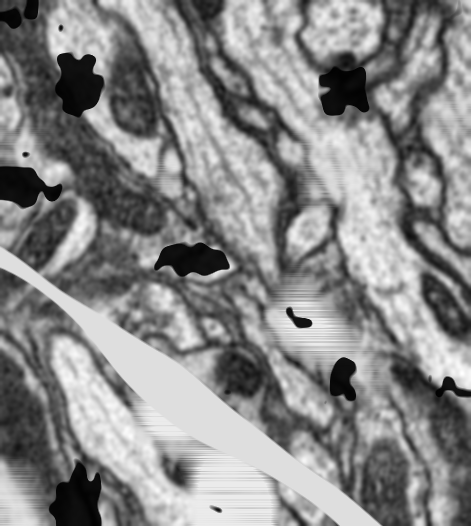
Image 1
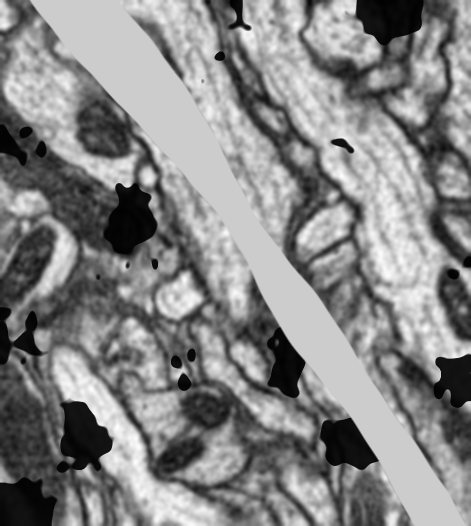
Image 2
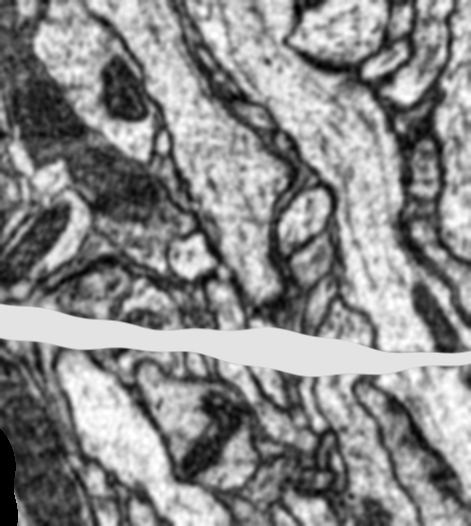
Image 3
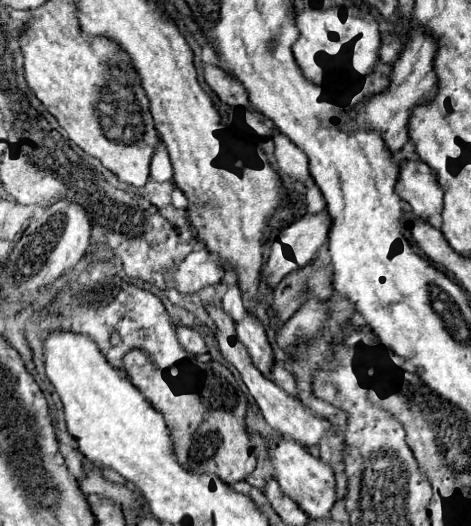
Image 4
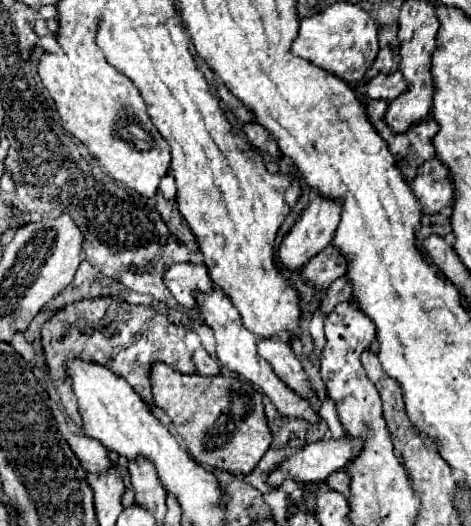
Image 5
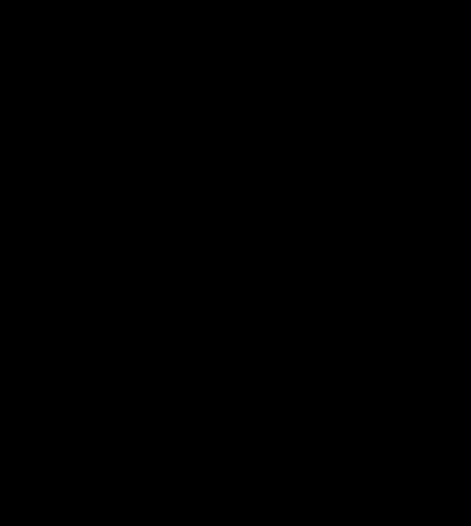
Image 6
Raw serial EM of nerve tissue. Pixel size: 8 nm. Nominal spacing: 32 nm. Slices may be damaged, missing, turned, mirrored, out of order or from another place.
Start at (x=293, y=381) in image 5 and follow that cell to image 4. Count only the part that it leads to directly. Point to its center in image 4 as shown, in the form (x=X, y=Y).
(x=250, y=332)

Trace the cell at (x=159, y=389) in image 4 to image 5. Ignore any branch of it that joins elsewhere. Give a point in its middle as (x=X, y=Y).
(x=222, y=419)

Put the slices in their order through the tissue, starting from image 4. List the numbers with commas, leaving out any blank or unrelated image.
4, 1, 2, 3, 5

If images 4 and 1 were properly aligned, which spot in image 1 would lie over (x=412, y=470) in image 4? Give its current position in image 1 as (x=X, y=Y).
(x=410, y=461)

